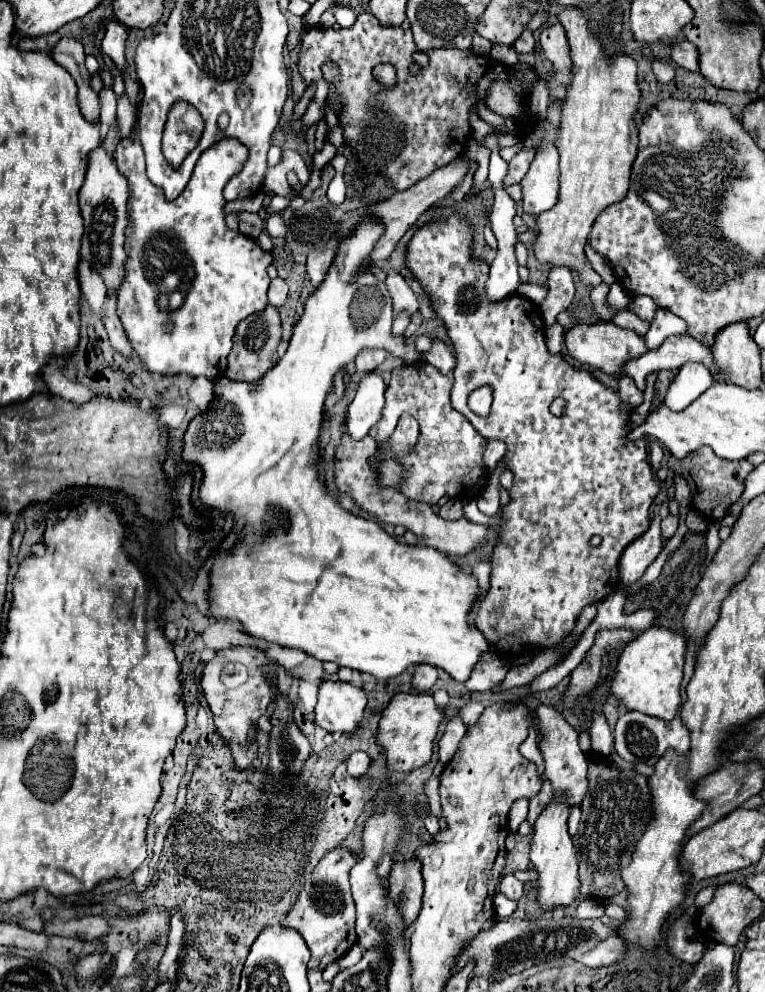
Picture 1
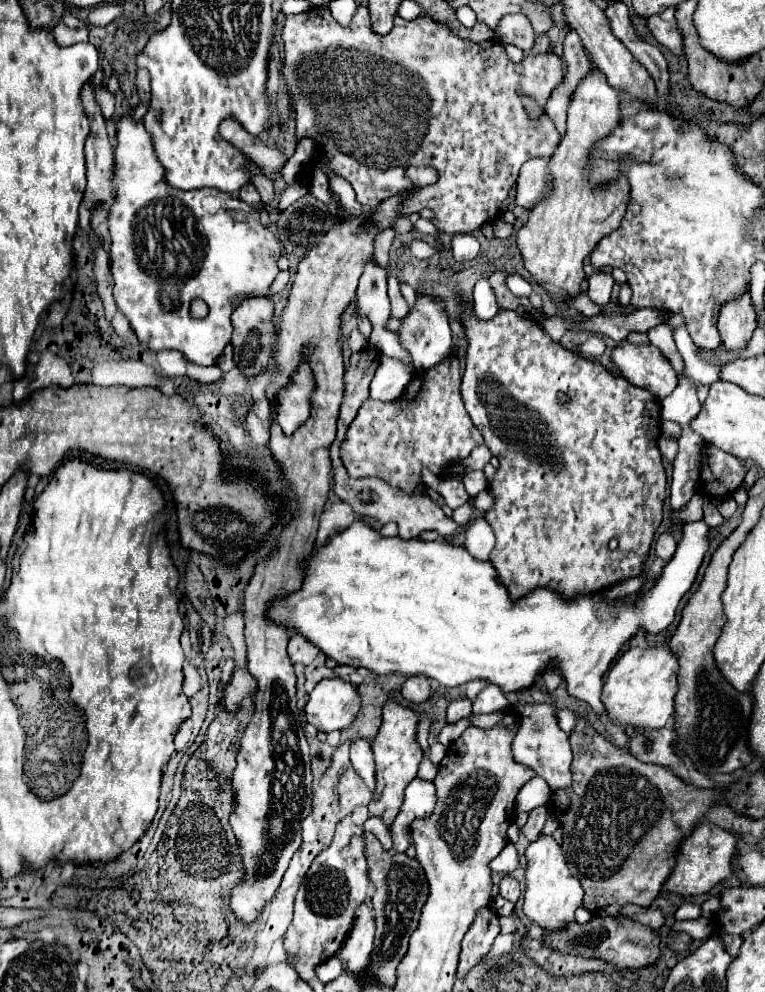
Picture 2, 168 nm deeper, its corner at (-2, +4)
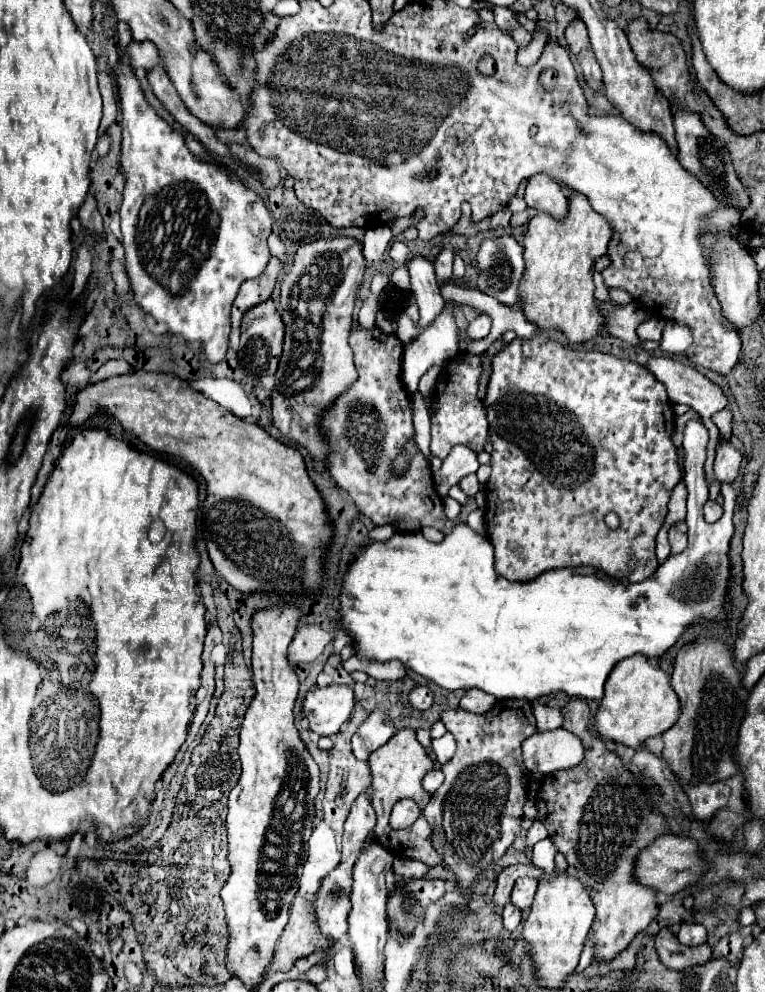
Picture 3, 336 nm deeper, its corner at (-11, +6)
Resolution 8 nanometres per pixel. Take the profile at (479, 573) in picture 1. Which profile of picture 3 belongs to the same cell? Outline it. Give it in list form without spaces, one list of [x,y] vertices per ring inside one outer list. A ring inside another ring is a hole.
[[[475,510],[475,512],[471,512],[469,514],[469,518],[467,518],[467,524],[475,530],[475,532],[479,532],[479,534],[485,534],[485,522],[483,522],[483,510]]]

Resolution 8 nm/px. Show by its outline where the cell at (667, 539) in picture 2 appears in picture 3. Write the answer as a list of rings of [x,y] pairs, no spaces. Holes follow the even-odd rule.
[[[677,522],[669,528],[669,544],[671,544],[671,554],[679,554],[687,546],[687,524]]]

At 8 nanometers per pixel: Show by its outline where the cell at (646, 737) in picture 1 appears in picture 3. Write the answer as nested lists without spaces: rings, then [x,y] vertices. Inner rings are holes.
[[[723,782],[715,784],[699,784],[699,786],[685,786],[685,794],[691,802],[691,814],[699,822],[707,822],[715,816],[717,810],[727,806],[731,788]]]

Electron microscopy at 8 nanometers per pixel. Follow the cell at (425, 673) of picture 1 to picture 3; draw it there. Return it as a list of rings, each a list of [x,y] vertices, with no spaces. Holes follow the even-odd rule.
[[[417,686],[411,694],[409,694],[409,702],[413,704],[413,708],[417,710],[429,710],[429,706],[433,704],[433,692],[427,686]]]

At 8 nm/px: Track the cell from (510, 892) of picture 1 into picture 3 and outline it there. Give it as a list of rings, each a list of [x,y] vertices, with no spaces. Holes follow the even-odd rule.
[[[521,878],[515,882],[515,888],[511,892],[511,904],[517,906],[519,910],[525,910],[531,906],[533,896],[537,892],[539,882],[535,878]]]

